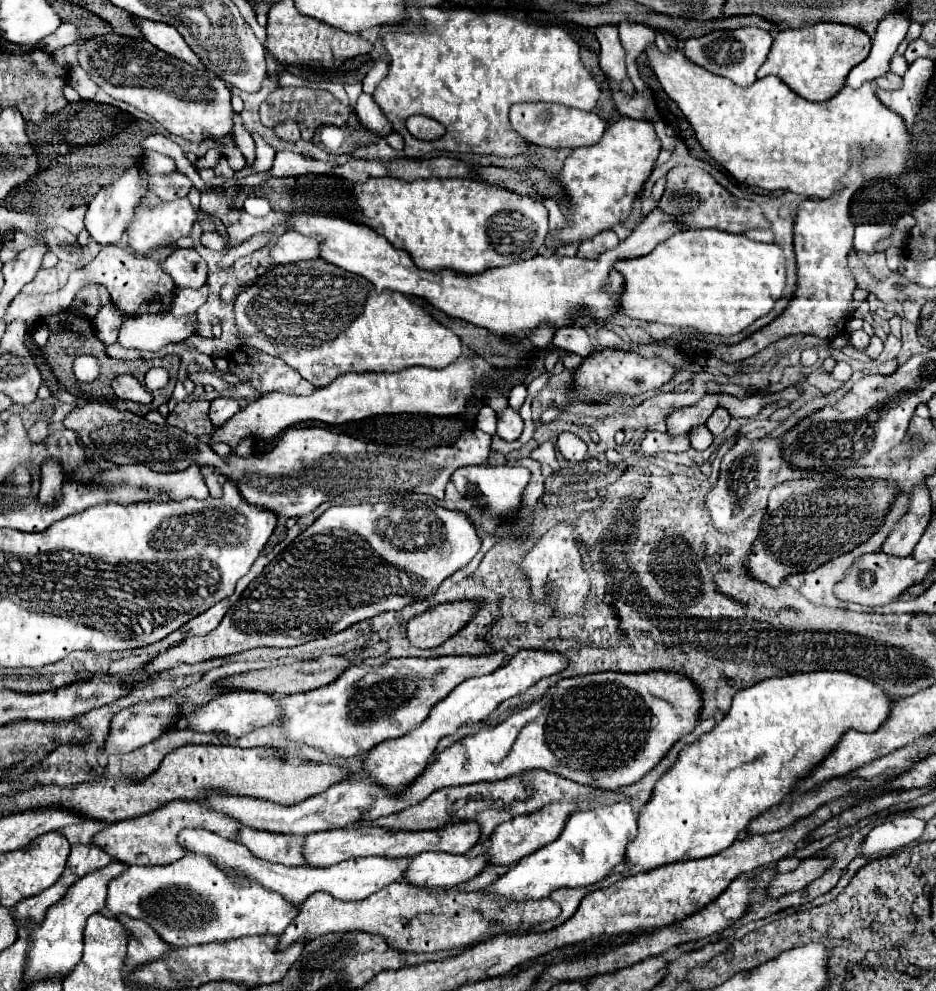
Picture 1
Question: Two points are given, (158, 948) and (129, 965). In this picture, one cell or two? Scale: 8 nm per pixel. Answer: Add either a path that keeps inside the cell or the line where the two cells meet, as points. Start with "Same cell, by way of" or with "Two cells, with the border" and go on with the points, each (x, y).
Same cell, by way of (143, 955)

